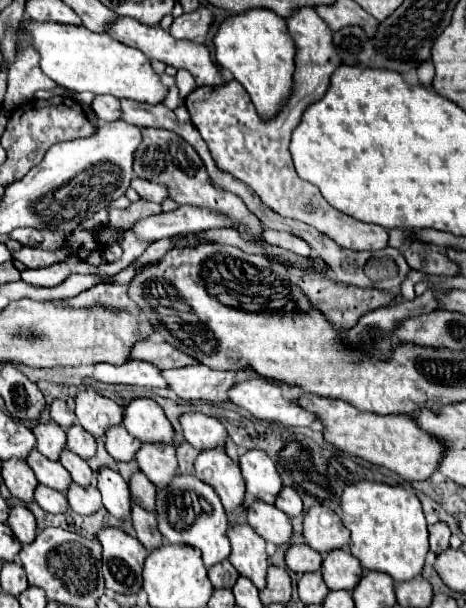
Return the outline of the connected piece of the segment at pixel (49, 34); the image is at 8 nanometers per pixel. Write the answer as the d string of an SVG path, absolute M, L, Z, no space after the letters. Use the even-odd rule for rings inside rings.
M27 23L27 33L17 29L17 45L33 45L41 55L41 69L57 85L69 91L91 91L95 95L113 95L117 99L131 99L139 103L159 105L169 93L153 71L151 61L133 47L127 47L115 39L109 39L105 33L93 33L87 27L79 25L61 25L61 23Z

